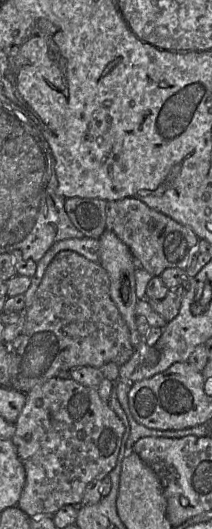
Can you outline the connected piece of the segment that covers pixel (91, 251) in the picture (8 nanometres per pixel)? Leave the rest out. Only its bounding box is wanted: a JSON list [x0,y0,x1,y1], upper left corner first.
[23,237,100,308]

